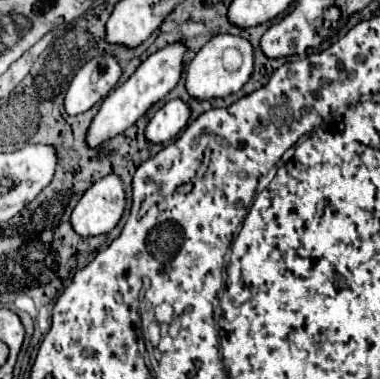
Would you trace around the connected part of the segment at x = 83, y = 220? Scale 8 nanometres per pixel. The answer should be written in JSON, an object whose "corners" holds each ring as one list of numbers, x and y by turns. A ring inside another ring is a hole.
{"corners":[[110,173,98,179,72,211,72,227,82,237,110,233,124,215,126,195,122,179]]}

